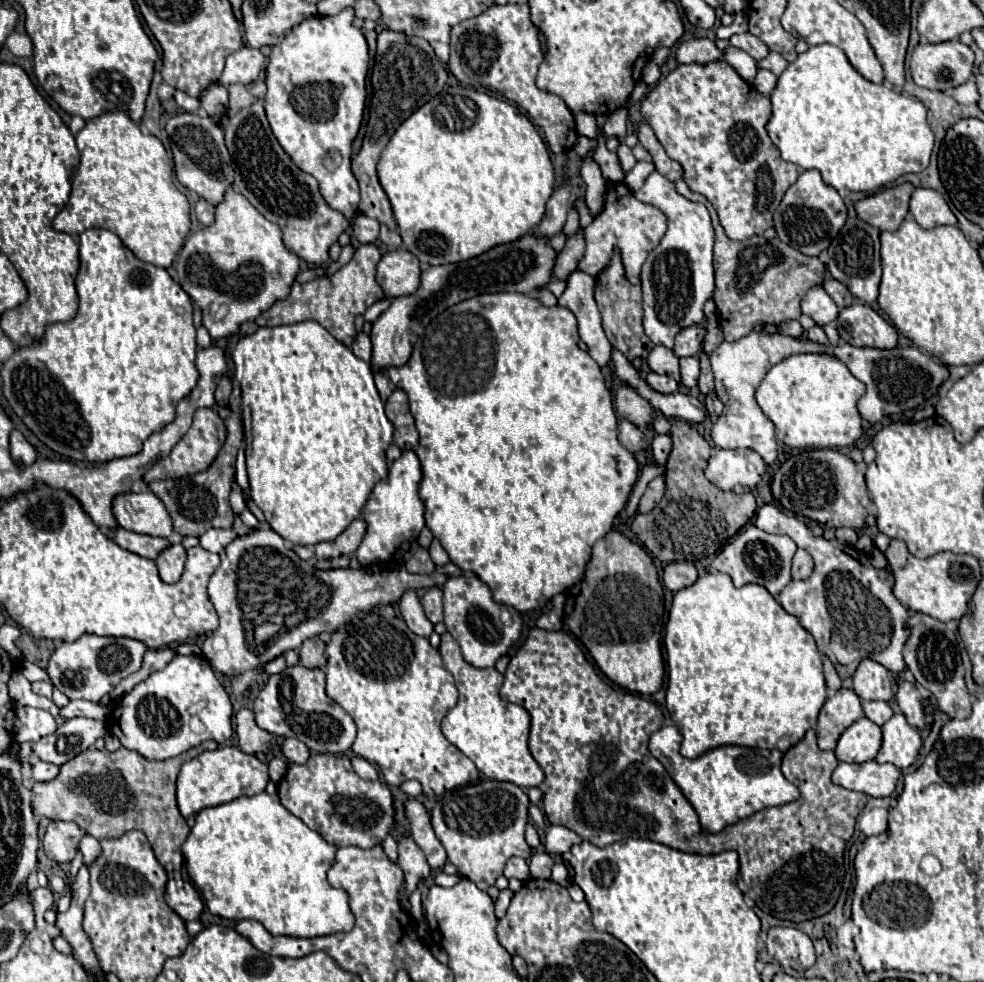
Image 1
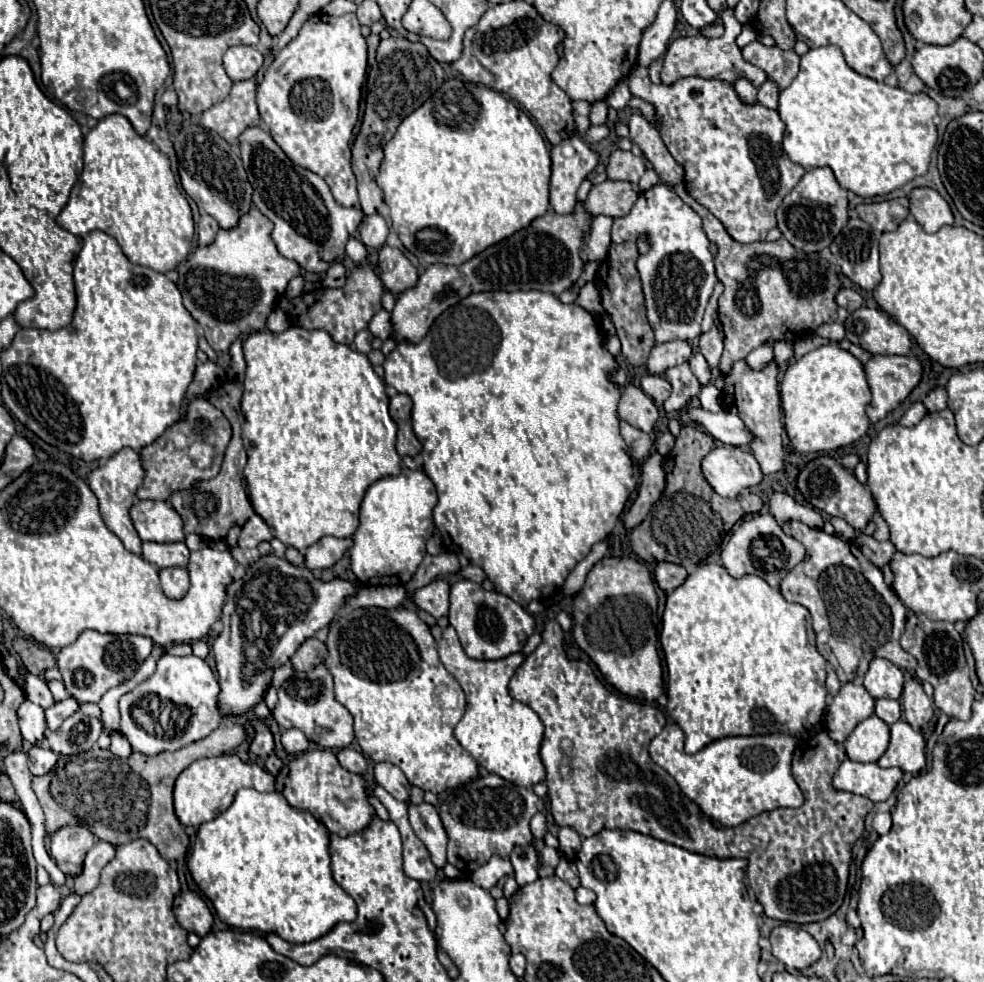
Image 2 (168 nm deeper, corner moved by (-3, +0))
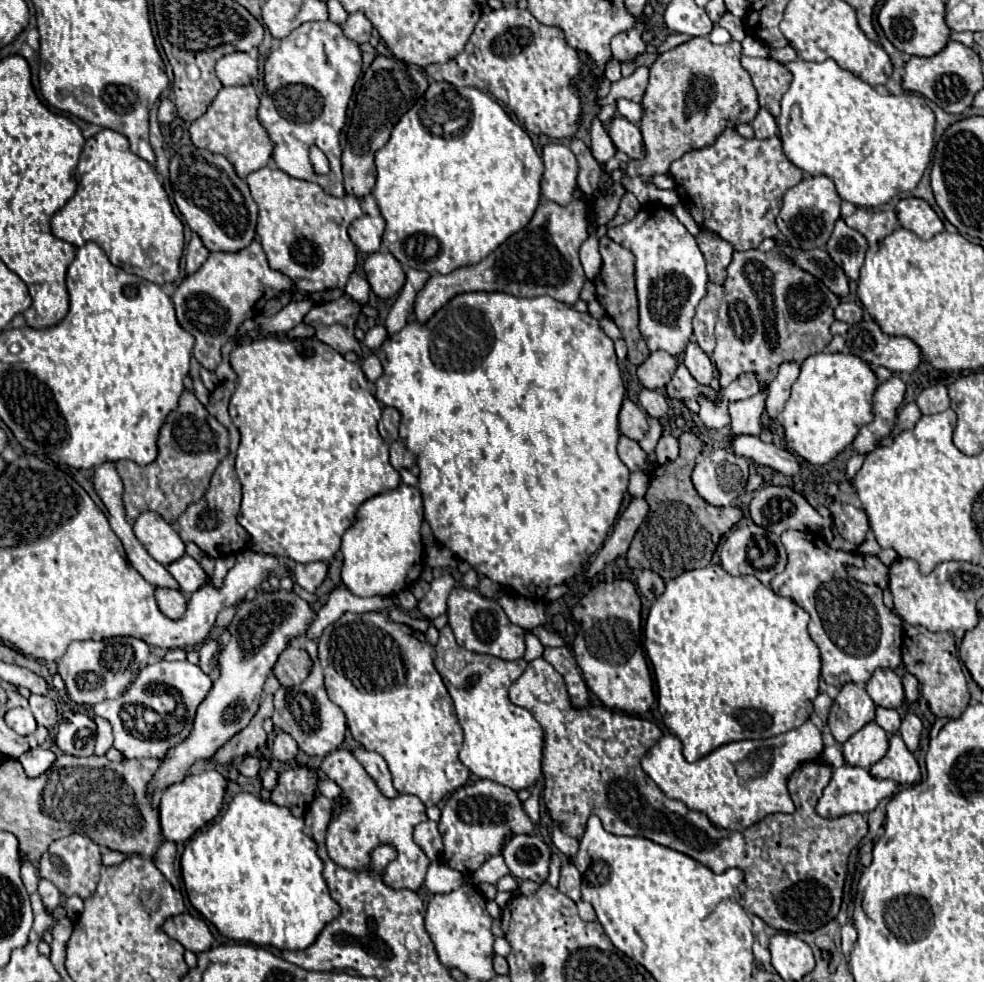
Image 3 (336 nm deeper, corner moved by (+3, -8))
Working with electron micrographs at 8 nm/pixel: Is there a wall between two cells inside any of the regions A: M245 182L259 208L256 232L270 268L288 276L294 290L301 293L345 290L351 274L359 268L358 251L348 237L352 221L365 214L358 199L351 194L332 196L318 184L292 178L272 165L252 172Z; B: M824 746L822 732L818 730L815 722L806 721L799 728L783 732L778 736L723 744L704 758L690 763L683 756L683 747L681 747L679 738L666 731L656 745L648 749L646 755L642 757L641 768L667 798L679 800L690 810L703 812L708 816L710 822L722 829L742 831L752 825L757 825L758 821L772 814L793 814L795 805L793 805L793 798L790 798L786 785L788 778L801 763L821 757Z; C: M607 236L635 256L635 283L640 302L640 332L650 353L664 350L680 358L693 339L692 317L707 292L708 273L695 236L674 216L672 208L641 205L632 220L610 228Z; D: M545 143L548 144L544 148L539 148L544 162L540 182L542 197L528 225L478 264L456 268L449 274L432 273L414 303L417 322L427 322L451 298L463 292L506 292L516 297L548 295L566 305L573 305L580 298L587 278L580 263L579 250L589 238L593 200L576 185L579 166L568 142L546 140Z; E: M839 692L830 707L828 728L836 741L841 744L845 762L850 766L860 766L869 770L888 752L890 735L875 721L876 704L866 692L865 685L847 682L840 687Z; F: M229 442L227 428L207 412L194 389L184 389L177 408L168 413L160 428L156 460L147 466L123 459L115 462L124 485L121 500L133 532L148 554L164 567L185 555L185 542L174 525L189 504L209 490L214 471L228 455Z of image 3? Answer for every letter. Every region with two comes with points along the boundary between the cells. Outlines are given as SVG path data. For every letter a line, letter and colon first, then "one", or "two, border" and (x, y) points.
A: one
B: one
C: one
D: two, border (576, 186), (566, 204), (560, 204), (542, 196)
E: two, border (874, 721), (868, 721), (841, 745)
F: two, border (132, 522), (143, 511), (151, 510), (159, 513), (173, 525)

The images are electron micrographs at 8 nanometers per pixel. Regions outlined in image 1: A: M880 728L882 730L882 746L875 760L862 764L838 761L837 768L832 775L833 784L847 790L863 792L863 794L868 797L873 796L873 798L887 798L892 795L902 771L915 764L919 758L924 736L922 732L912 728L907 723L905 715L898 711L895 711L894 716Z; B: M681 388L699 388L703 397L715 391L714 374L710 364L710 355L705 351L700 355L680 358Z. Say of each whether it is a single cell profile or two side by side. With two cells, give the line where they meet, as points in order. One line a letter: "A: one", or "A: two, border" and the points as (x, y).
A: two, border (875, 761), (893, 763), (901, 771)
B: two, border (698, 355), (699, 371), (698, 386)

